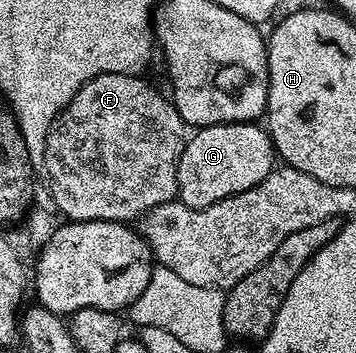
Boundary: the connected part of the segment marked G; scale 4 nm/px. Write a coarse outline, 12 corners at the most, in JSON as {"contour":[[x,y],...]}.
{"contour":[[252,121],[204,125],[178,164],[178,196],[212,207],[276,168]]}

